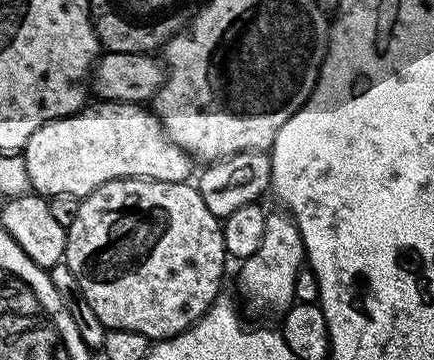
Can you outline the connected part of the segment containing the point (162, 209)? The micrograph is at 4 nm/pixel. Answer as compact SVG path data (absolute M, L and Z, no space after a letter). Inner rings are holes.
M122 178L113 180L109 184L101 184L88 198L80 201L77 216L73 224L67 227L67 247L63 253L69 272L77 276L77 284L81 284L81 292L85 300L89 300L89 308L97 312L97 320L105 324L108 330L128 330L141 332L152 340L170 340L176 338L182 330L187 330L193 323L199 321L206 314L207 309L220 297L219 285L223 282L223 265L229 262L229 255L223 243L223 227L220 219L205 208L205 200L201 200L198 189L190 181L162 182L148 178Z

